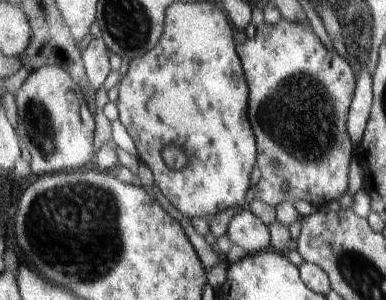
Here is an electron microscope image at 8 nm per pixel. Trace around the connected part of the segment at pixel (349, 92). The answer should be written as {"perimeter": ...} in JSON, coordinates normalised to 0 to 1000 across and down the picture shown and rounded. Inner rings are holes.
{"perimeter":[[[733,60],[718,83],[689,70],[663,100],[655,130],[617,143],[611,167],[627,190],[635,263],[645,263],[642,387],[655,397],[655,437],[668,490],[668,557],[676,593],[661,660],[710,693],[736,670],[780,663],[813,690],[845,690],[855,670],[881,670],[896,647],[904,597],[904,543],[927,497],[902,440],[904,373],[922,313],[920,257],[899,197],[868,167],[852,170],[832,130],[806,100],[801,80],[772,80]],[[707,537],[723,543],[720,567]],[[738,603],[749,633],[733,637]]]}

